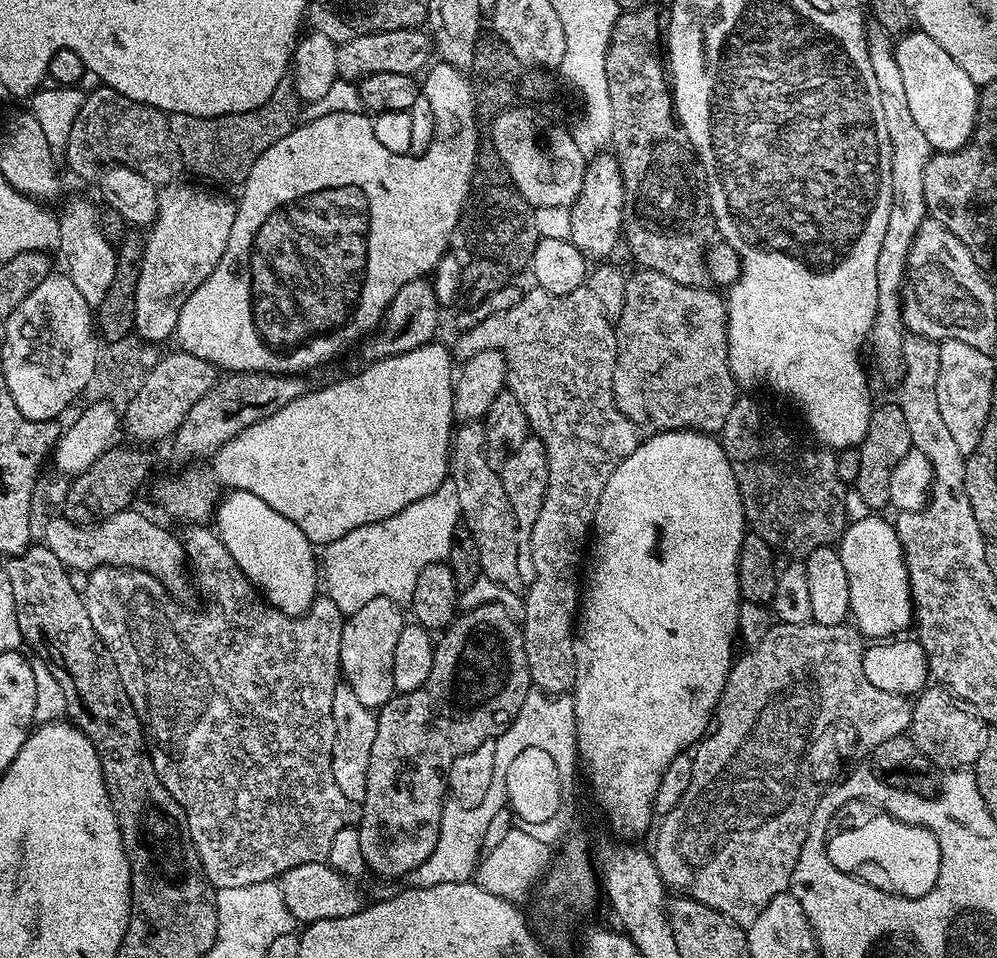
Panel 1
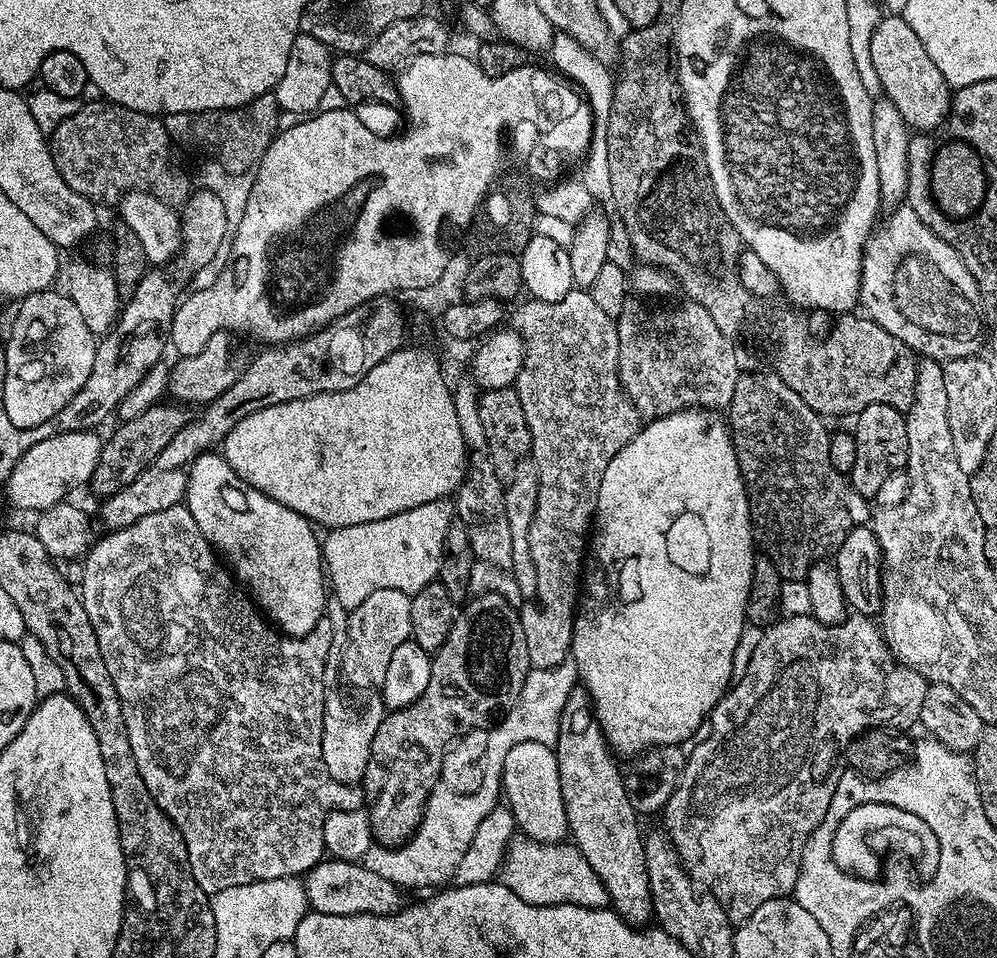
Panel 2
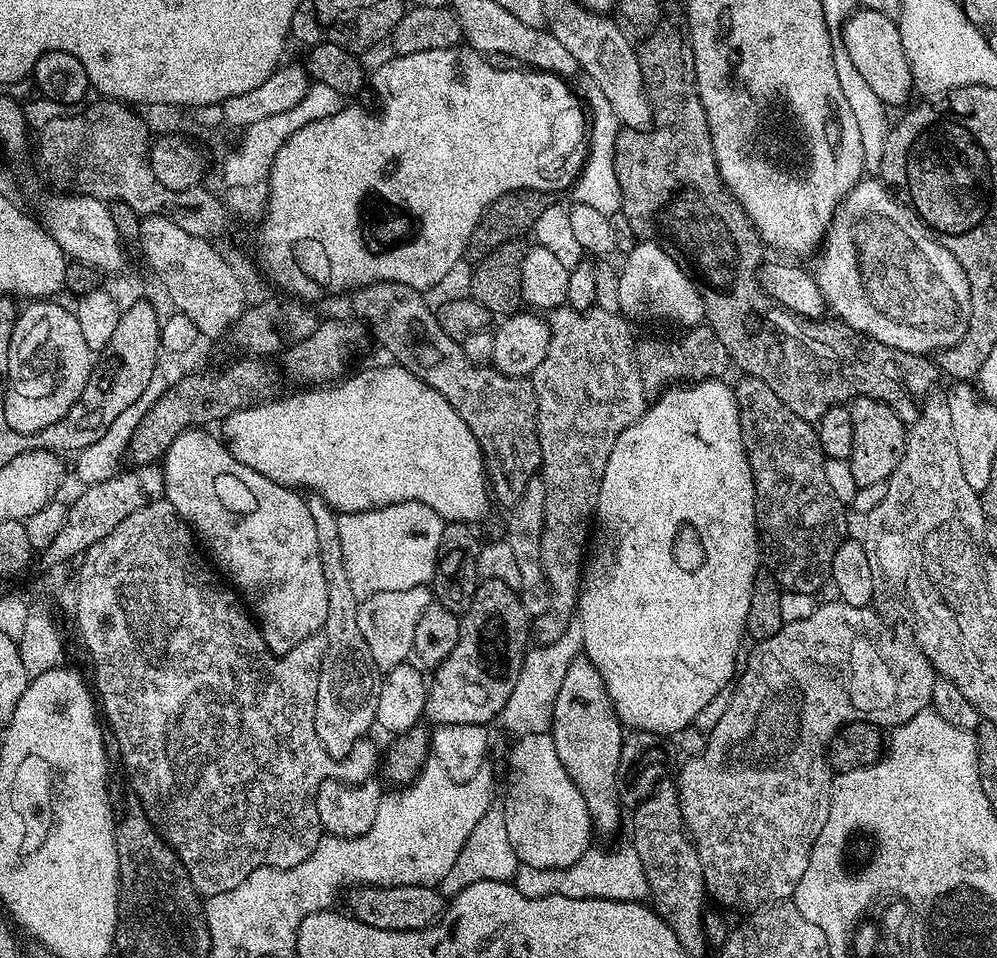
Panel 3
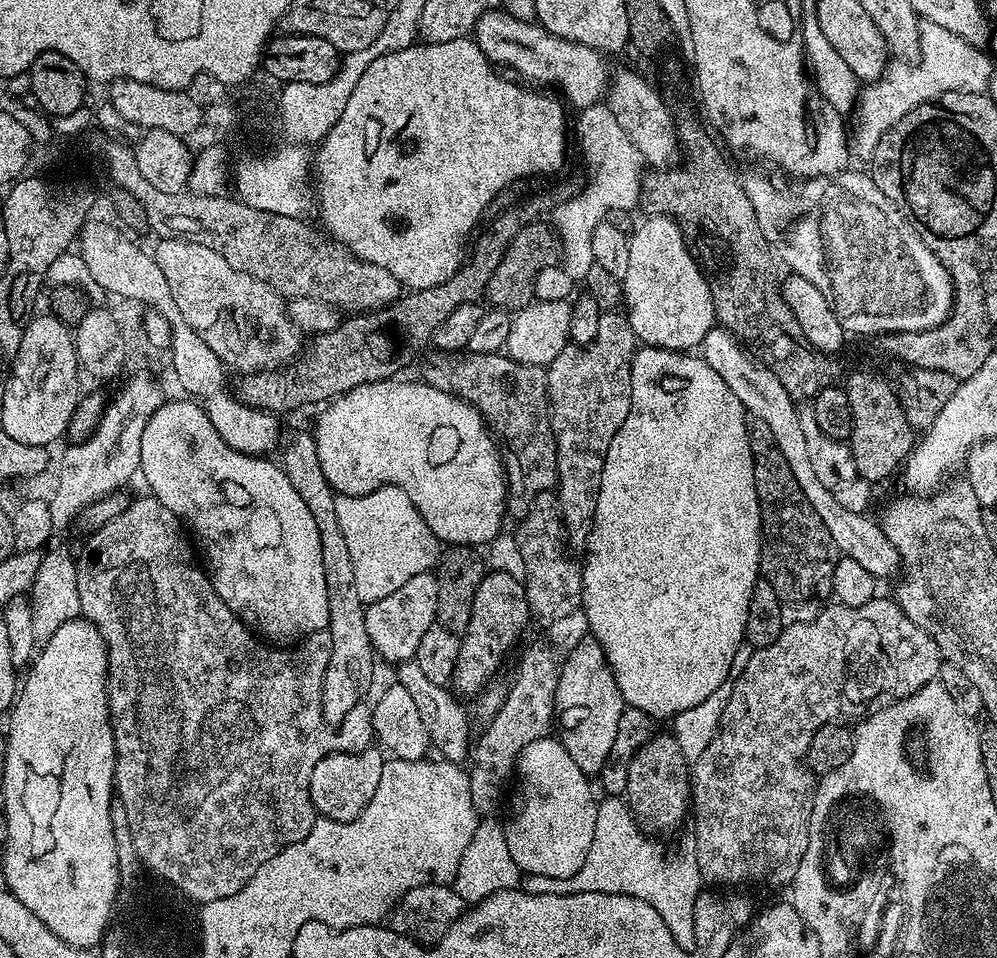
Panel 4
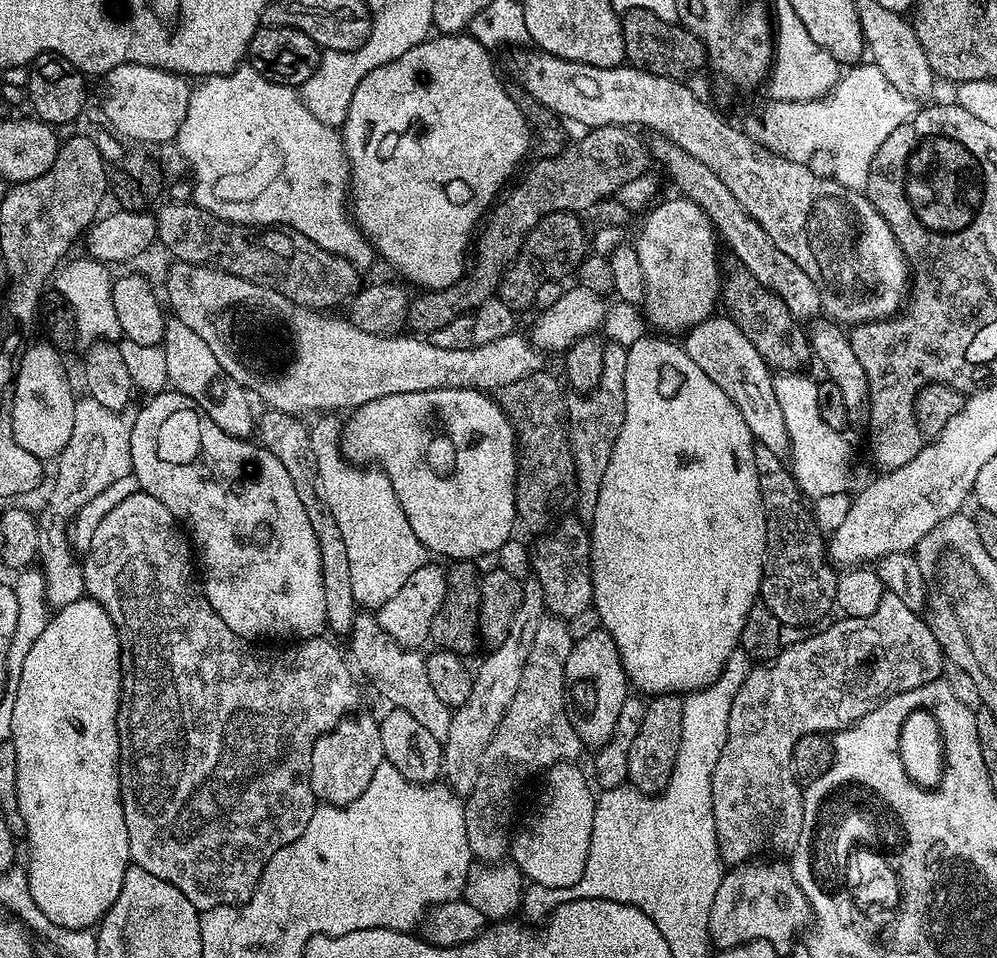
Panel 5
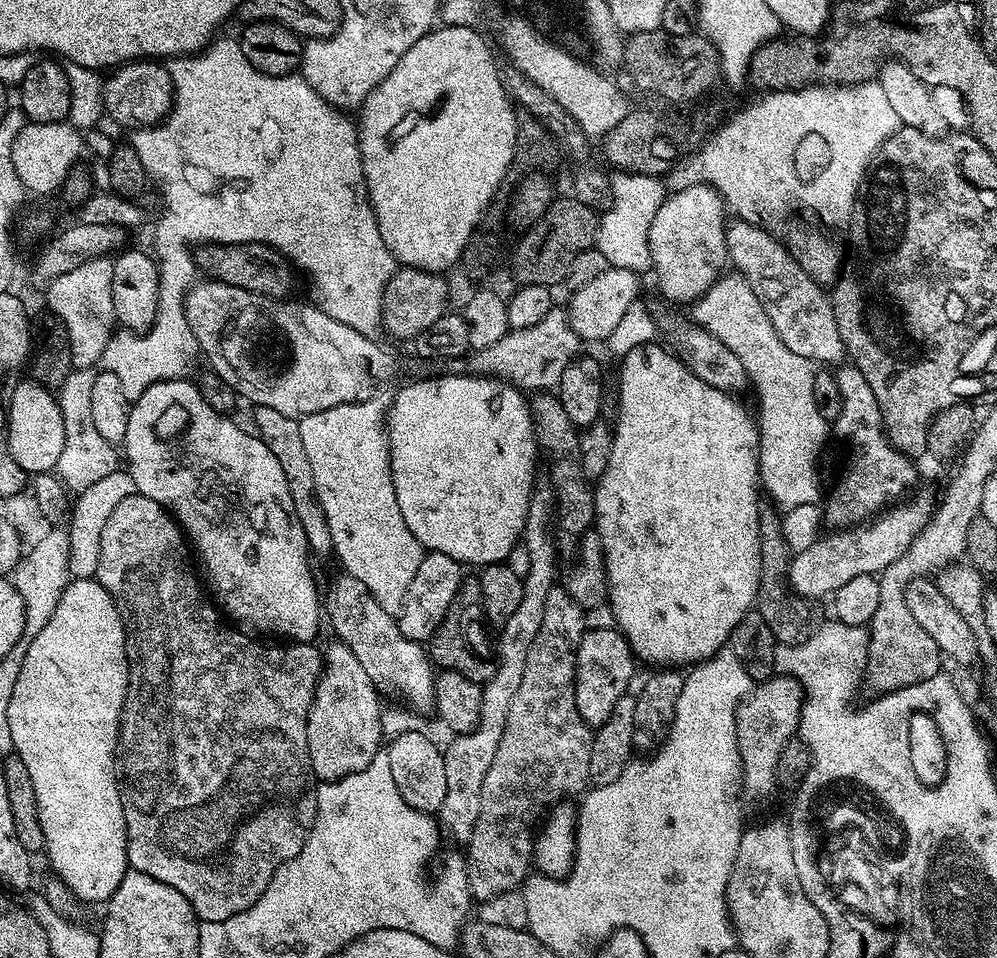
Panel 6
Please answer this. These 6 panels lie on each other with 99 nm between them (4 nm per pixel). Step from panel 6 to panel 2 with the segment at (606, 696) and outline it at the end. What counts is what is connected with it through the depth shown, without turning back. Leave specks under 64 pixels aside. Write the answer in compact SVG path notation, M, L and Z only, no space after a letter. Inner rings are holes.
M582 686L570 690L570 698L566 698L554 751L571 843L576 845L582 858L590 862L594 874L598 874L615 912L627 924L647 925L647 920L651 921L653 915L641 821L634 806L630 806L624 772L616 765L617 757L608 746L608 740L592 710L592 700Z

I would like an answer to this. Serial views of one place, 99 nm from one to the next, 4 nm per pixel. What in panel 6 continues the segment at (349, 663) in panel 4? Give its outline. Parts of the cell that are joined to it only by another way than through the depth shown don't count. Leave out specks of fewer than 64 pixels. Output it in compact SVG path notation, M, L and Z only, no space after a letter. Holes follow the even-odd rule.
M259 406L255 412L254 431L262 442L266 442L266 446L270 446L270 454L278 458L278 463L282 466L282 474L286 474L286 486L290 486L290 498L294 498L294 514L298 514L298 522L302 522L309 553L313 557L331 557L334 549L330 538L330 526L326 526L326 514L322 514L322 506L316 497L314 469L311 468L310 458L306 458L306 450L302 446L299 419L282 414L278 410L270 410L270 406Z

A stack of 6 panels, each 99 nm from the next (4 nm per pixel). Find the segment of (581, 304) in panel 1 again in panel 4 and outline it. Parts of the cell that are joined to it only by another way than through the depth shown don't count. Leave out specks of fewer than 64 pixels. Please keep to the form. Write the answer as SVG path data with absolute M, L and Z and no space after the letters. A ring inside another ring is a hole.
M608 310L601 313L598 335L592 344L569 344L546 368L556 448L556 493L565 537L571 547L583 549L588 542L606 452L632 405L632 366L637 347L627 315Z

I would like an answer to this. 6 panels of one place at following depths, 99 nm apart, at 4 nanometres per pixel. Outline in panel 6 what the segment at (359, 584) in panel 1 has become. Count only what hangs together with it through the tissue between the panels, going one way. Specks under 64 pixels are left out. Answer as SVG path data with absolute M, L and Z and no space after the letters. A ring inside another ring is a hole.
M380 399L334 406L330 410L299 417L299 422L302 446L306 450L306 458L310 458L311 468L314 469L316 497L322 506L322 514L326 514L326 526L330 526L335 559L340 559L340 564L344 567L341 569L347 575L358 578L358 582L366 582L366 590L370 590L370 594L378 598L382 610L396 614L406 598L410 578L414 578L418 562L422 562L426 550L420 545L418 538L410 534L410 526L406 526L406 518L394 494L392 455L388 452L386 431L389 401Z

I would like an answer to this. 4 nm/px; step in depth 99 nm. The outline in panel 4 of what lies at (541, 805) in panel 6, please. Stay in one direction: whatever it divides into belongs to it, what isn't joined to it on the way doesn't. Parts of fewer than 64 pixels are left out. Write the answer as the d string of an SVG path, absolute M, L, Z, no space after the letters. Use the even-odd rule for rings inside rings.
M547 643L532 644L525 650L524 657L520 660L520 669L512 680L512 688L510 684L502 706L487 721L485 728L488 729L481 736L479 733L470 752L472 768L469 767L467 773L470 778L470 794L477 813L496 812L494 810L499 806L504 791L507 788L509 791L510 781L516 770L516 759L522 754L522 750L530 746L530 742L553 731L560 670L557 653Z

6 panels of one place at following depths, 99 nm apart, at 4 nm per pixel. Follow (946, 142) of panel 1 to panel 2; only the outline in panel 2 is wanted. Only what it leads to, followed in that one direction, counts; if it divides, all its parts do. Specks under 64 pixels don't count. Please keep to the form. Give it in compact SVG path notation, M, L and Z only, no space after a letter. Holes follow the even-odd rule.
M885 15L877 22L877 28L870 40L871 61L874 64L874 70L878 70L878 82L886 99L894 102L894 106L898 106L898 114L902 114L909 129L920 134L933 131L939 128L948 117L950 86L942 78L942 70L938 70L938 66L934 66L934 62L930 62L930 54L926 54L922 42L918 42L918 34L914 34L914 30L910 30L903 15L892 15L896 16Z

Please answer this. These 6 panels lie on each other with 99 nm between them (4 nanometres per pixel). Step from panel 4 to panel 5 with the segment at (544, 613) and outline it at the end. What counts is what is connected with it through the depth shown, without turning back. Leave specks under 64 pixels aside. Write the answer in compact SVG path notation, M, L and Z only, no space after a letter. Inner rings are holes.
M565 515L555 524L537 539L541 540L536 545L531 545L531 575L542 582L545 609L551 615L571 618L592 607L592 537L585 521L575 515Z

